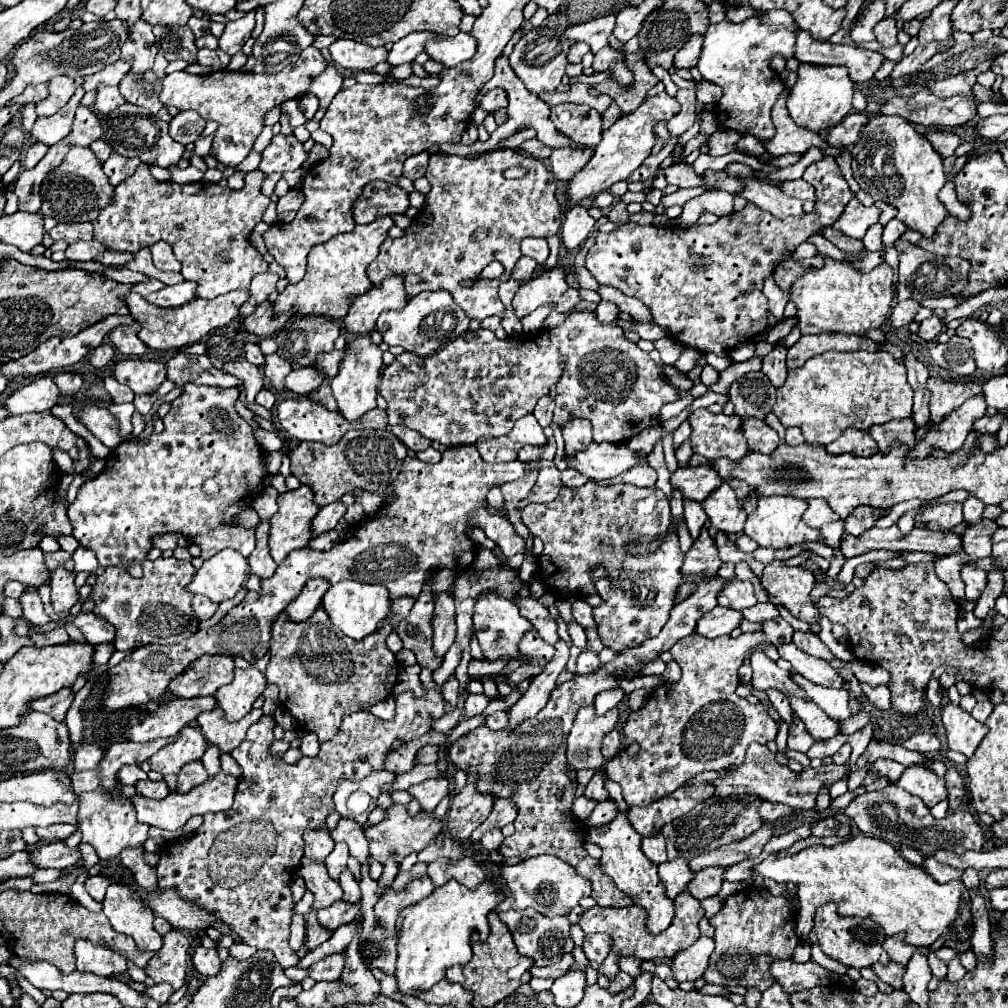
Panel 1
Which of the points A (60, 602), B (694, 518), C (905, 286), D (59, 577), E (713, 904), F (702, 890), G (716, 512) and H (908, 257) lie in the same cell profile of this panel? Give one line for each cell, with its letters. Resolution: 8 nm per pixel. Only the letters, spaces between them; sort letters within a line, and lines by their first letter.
A D
B
C H
E
F
G

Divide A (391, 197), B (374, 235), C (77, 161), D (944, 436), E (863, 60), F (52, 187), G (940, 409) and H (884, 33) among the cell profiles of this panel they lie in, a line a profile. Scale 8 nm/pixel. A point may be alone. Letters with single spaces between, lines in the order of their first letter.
A
B
C F
D
E
G
H

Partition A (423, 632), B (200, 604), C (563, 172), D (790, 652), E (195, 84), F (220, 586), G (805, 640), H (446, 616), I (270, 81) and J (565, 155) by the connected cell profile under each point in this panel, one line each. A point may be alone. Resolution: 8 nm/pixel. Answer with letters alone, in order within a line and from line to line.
A
B
C J
D
E I
F
G
H

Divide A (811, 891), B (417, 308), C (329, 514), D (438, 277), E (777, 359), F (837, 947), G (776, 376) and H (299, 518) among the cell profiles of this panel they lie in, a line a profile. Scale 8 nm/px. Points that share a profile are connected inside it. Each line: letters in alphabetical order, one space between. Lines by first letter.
A
B
C
D
E G
F
H

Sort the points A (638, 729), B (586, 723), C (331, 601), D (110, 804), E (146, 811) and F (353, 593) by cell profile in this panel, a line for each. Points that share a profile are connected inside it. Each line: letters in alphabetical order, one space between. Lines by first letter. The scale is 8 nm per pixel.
A
B
C F
D
E

